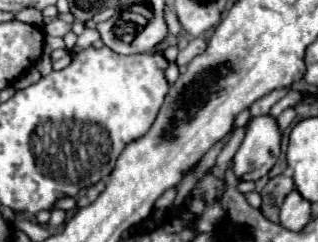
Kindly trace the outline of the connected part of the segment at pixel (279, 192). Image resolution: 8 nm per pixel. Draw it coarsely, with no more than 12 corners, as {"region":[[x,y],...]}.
{"region":[[287,174],[271,178],[261,190],[261,212],[279,222],[285,196],[295,188]]}

